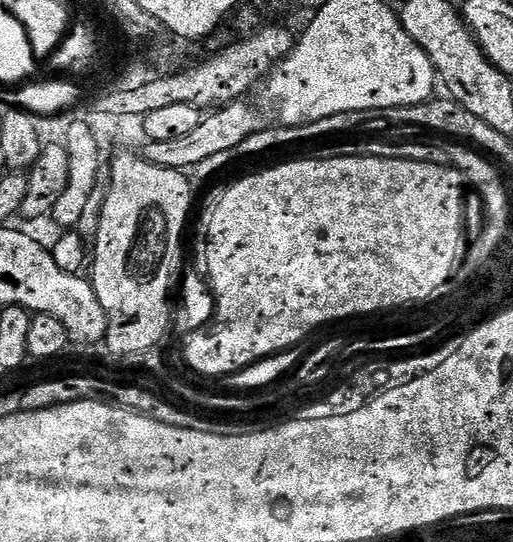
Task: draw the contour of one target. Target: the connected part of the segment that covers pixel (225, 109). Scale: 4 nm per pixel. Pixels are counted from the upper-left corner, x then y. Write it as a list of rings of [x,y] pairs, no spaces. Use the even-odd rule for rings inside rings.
[[[247,99],[234,100],[231,104],[209,111],[196,129],[190,130],[190,134],[185,134],[177,140],[170,142],[149,140],[146,158],[154,166],[191,170],[194,166],[198,166],[198,162],[206,162],[206,158],[214,158],[214,154],[235,153],[236,148],[242,146],[242,142],[246,142],[246,138],[264,131],[270,124],[270,120],[264,117],[263,107],[255,108],[254,105],[248,103]]]

